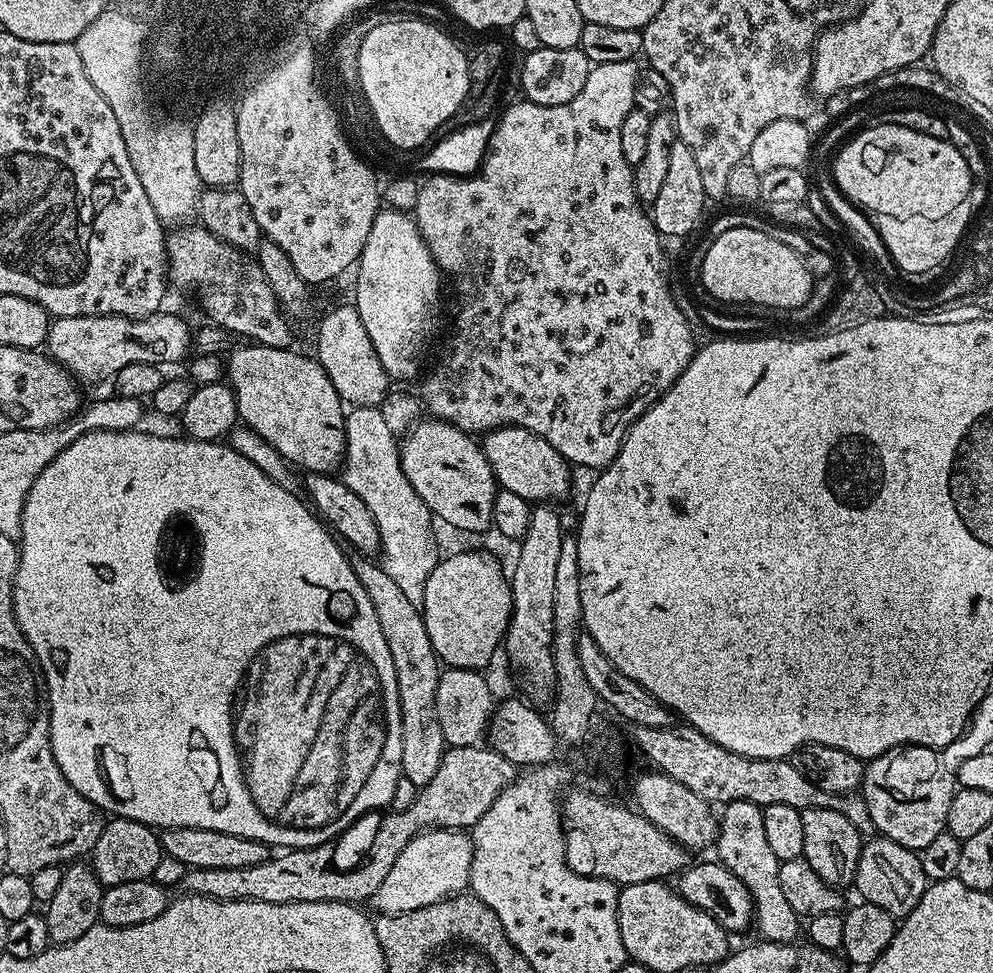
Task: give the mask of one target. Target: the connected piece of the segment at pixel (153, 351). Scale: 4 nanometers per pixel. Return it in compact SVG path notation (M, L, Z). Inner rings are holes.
M164 315L144 316L141 320L125 316L58 316L48 325L46 352L80 382L85 382L84 380L111 381L116 372L122 370L122 366L130 366L130 362L146 362L157 366L176 364L183 356L189 355L193 333L190 329L188 330L186 321L179 320L176 316Z

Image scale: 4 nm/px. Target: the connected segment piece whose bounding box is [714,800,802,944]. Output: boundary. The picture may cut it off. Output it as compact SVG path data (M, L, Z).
M739 800L723 805L718 816L718 831L714 851L717 852L719 863L725 864L746 886L752 899L754 909L754 928L760 931L765 941L787 944L801 935L802 920L796 915L794 906L786 902L786 894L782 894L782 882L778 882L778 870L781 860L774 858L771 847L766 842L766 829L762 827L763 807L754 802Z

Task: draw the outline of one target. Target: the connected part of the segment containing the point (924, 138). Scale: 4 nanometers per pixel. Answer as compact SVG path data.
M873 123L857 131L835 156L835 182L861 209L876 208L876 212L896 212L896 216L916 216L916 212L940 216L972 191L966 158L951 140L930 138L930 134L918 134L906 126Z

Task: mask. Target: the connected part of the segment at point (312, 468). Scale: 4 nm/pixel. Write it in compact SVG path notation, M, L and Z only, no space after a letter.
M255 342L245 343L245 348L236 346L226 360L226 380L230 385L236 405L238 417L247 427L254 429L278 454L282 454L288 463L308 474L332 474L343 465L344 420L346 405L341 400L338 390L334 390L334 382L320 365L320 361L311 355L303 356L300 352L292 352L291 347L271 348Z

